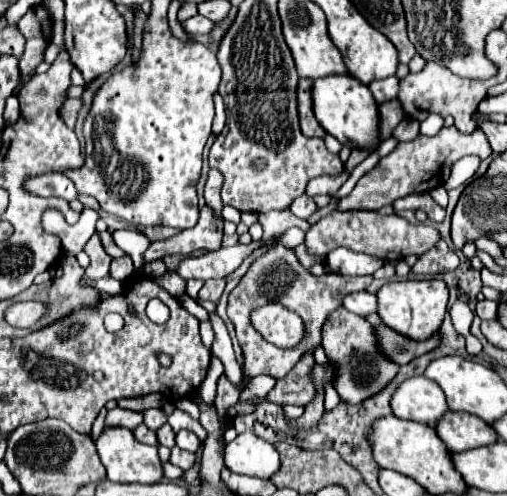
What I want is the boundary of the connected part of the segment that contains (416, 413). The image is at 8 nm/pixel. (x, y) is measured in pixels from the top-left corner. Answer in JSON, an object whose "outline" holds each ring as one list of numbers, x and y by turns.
{"outline":[[414,376,394,392,392,410,402,420,434,426,450,408,446,406,446,394,436,382,430,382,426,376]]}

